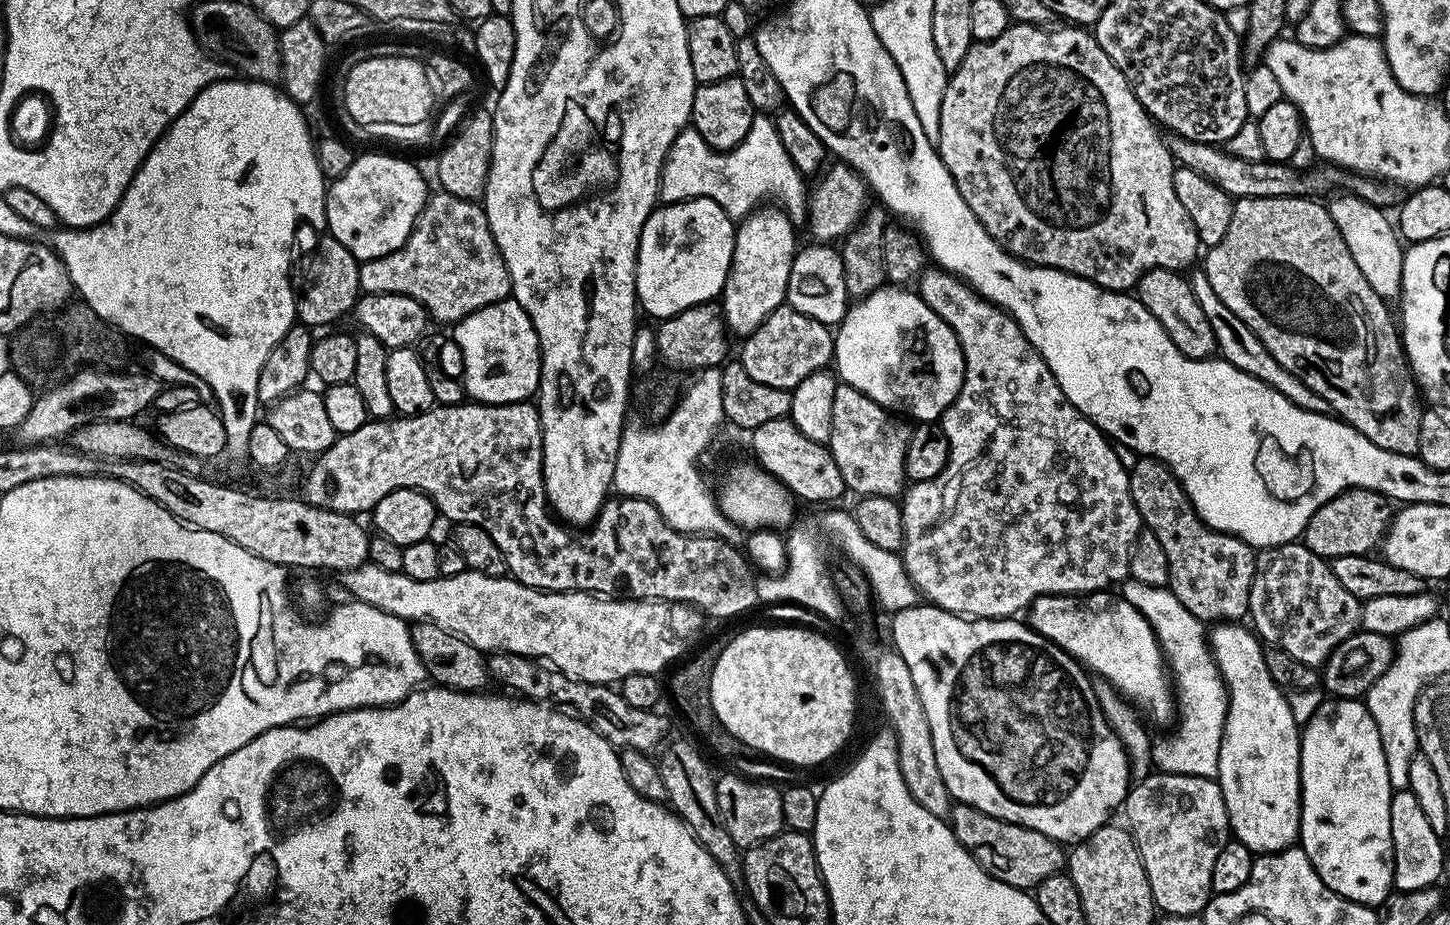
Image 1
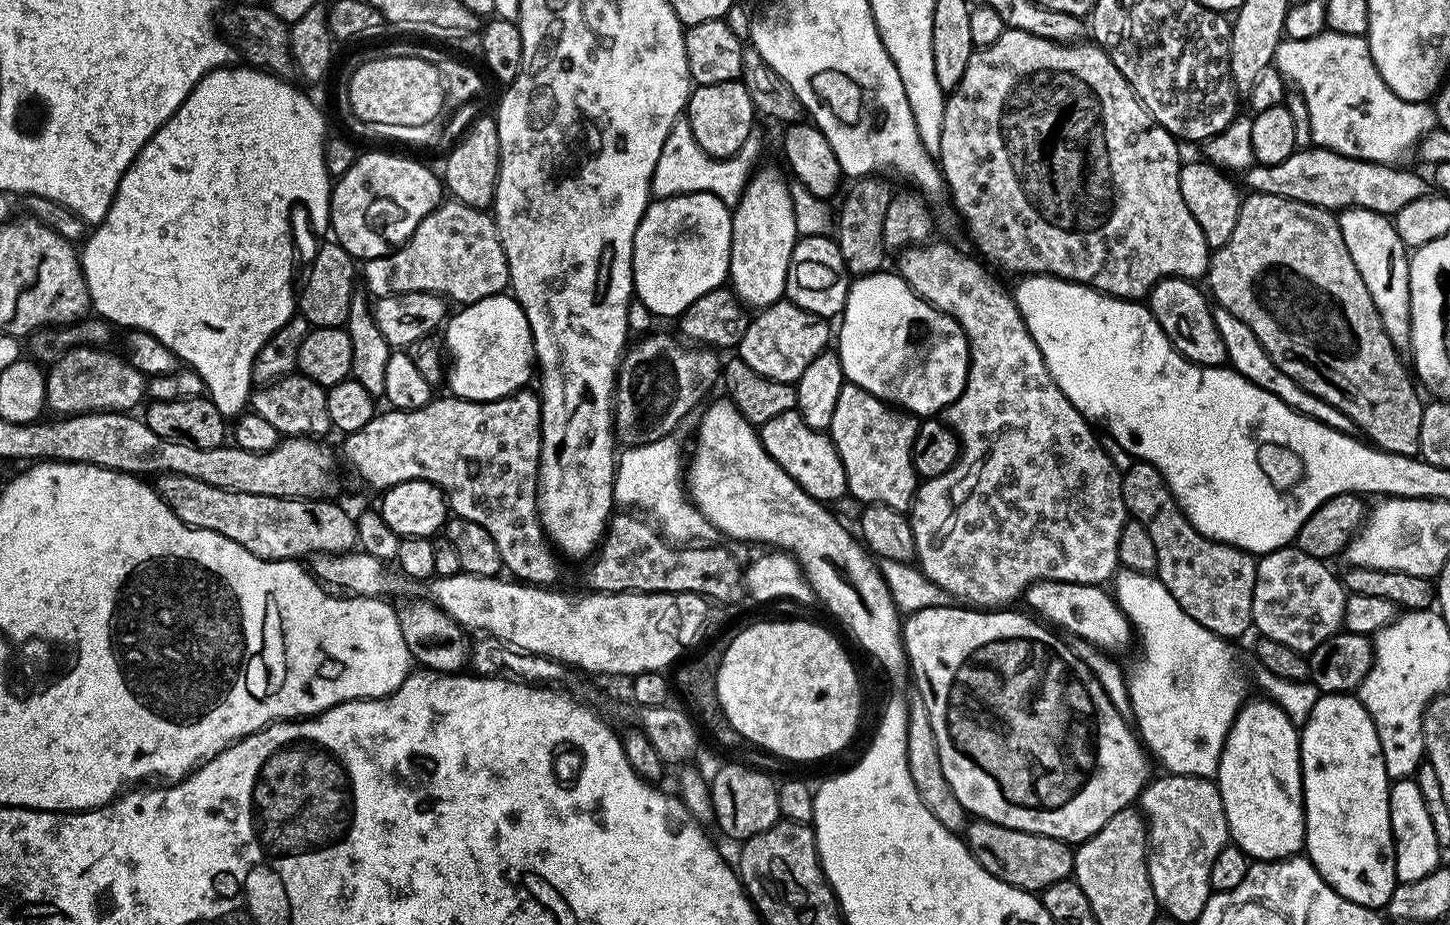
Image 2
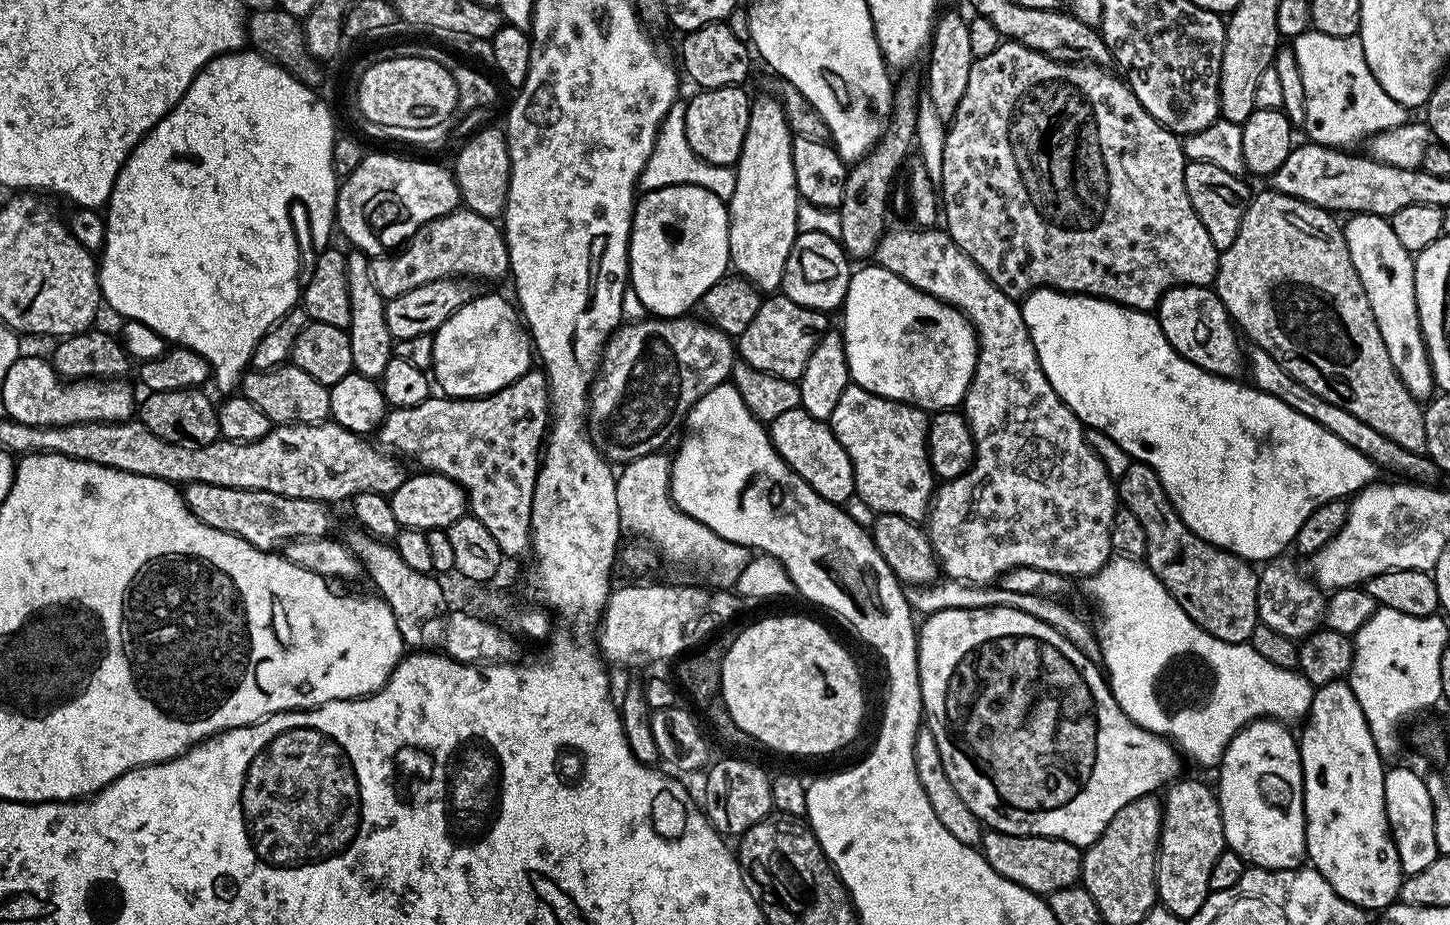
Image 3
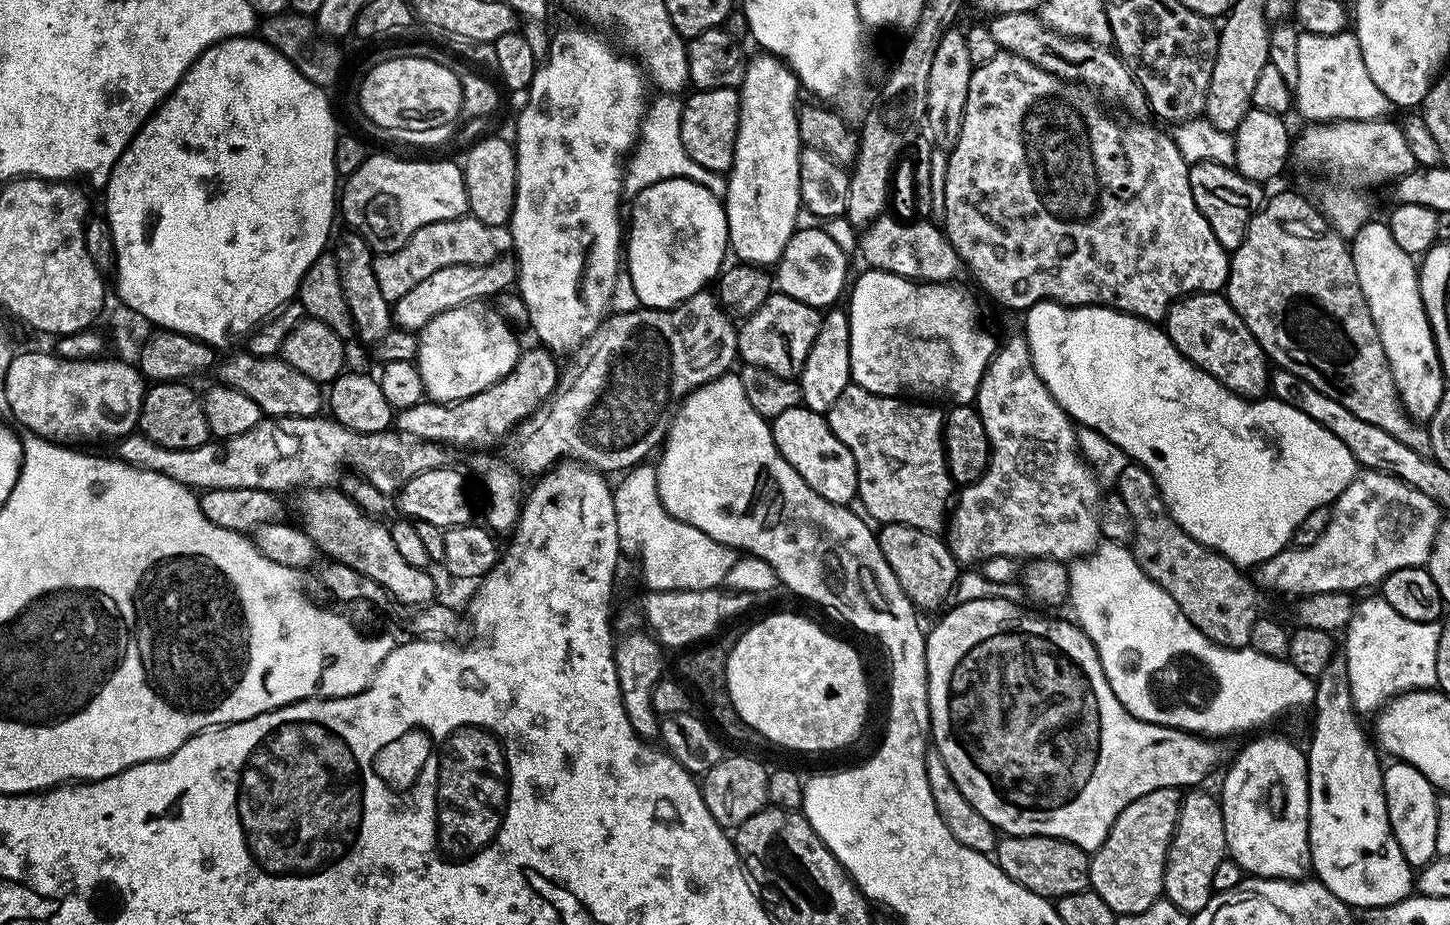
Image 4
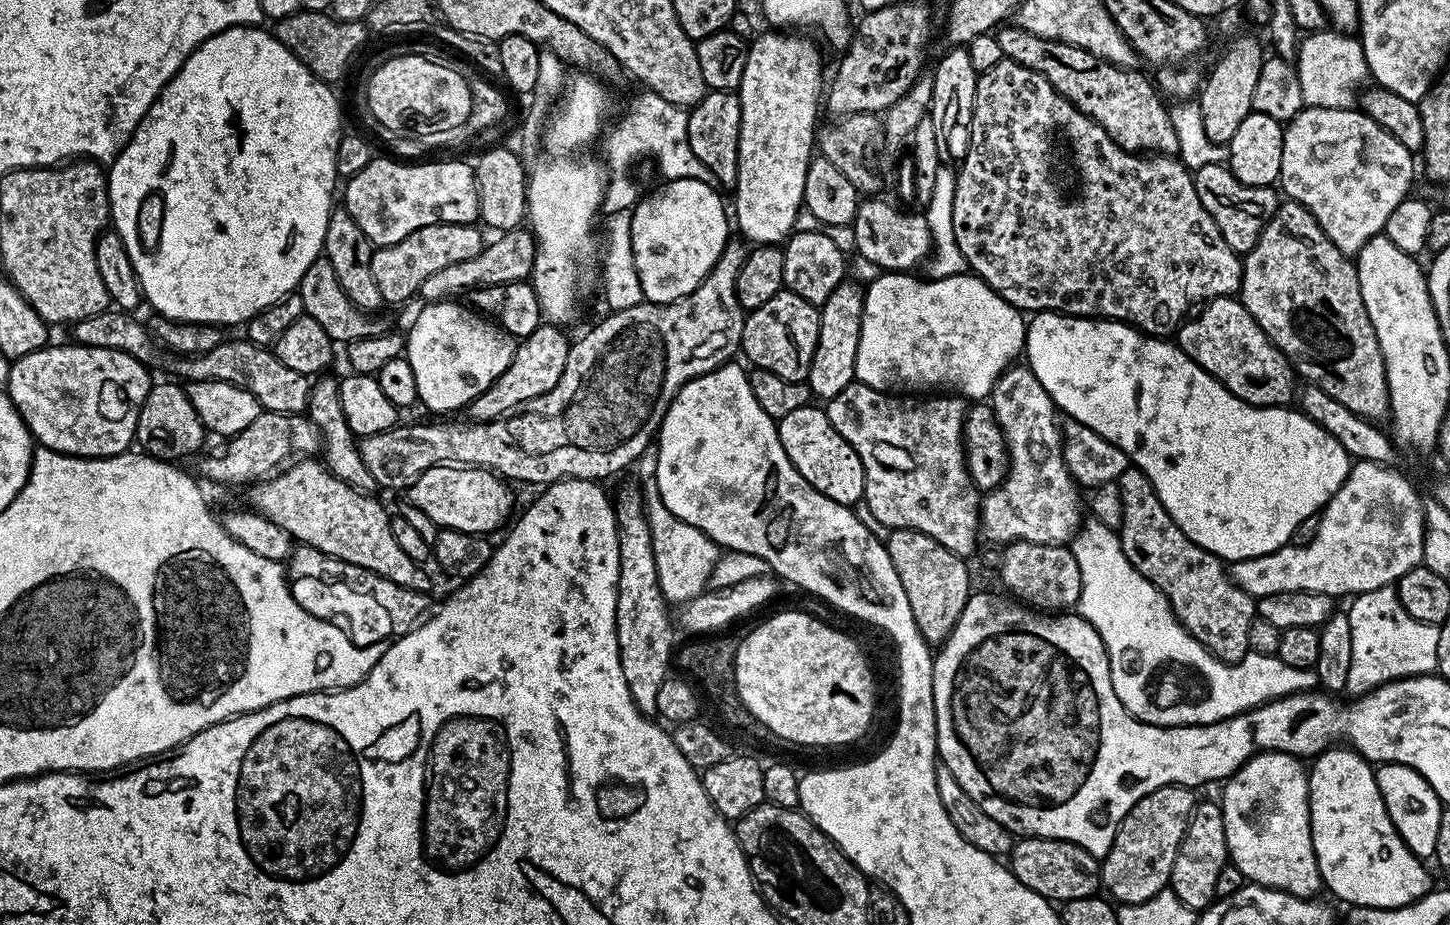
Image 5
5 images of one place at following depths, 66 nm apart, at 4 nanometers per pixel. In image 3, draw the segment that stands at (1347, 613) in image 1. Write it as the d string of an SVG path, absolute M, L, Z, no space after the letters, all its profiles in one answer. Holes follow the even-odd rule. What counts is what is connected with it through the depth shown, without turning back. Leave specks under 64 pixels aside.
M1273 558L1259 569L1259 623L1270 626L1270 630L1278 630L1278 634L1286 634L1286 638L1299 642L1321 627L1326 596L1311 575L1304 573L1303 576L1294 561L1284 559Z

